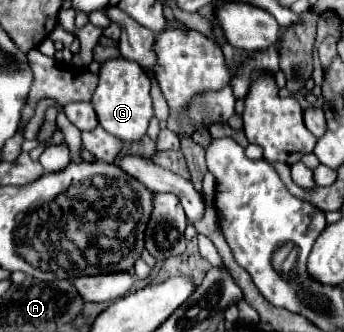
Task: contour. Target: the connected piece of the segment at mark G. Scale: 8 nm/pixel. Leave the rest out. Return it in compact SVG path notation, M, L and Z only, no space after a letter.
M109 58L101 62L99 68L99 84L93 94L93 108L97 112L99 124L113 136L117 136L123 142L133 142L141 140L147 132L149 120L153 116L153 106L151 106L151 80L147 72L131 60L125 58Z

